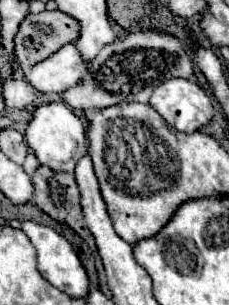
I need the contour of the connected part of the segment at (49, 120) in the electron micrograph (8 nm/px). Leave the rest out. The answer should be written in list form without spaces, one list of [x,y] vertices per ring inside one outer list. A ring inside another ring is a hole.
[[[44,103],[40,107],[36,107],[36,111],[32,113],[32,119],[28,123],[26,135],[24,135],[28,147],[34,151],[36,159],[50,167],[52,171],[66,171],[72,173],[76,161],[84,155],[86,151],[86,133],[84,133],[84,123],[80,117],[74,115],[74,111],[62,103]]]

